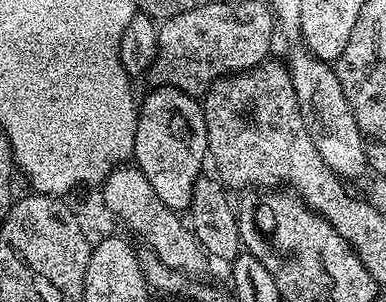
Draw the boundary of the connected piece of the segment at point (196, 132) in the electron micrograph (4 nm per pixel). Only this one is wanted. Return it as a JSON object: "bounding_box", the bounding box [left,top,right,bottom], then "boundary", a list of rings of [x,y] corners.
{"bounding_box":[134,86,208,210],"boundary":[[[156,86],[145,100],[138,104],[136,137],[134,138],[135,167],[154,186],[154,194],[173,210],[187,209],[192,197],[192,186],[206,164],[208,139],[201,101],[195,95],[177,88]]]}

